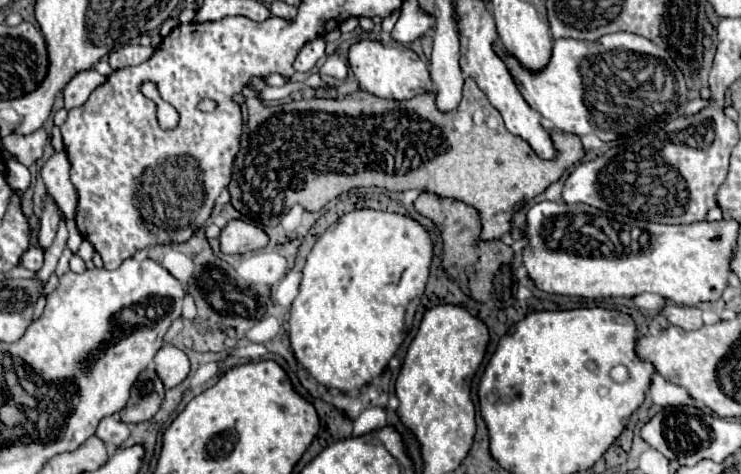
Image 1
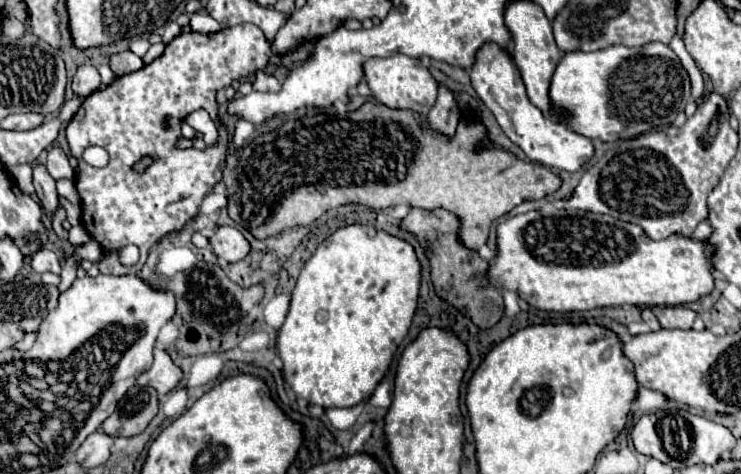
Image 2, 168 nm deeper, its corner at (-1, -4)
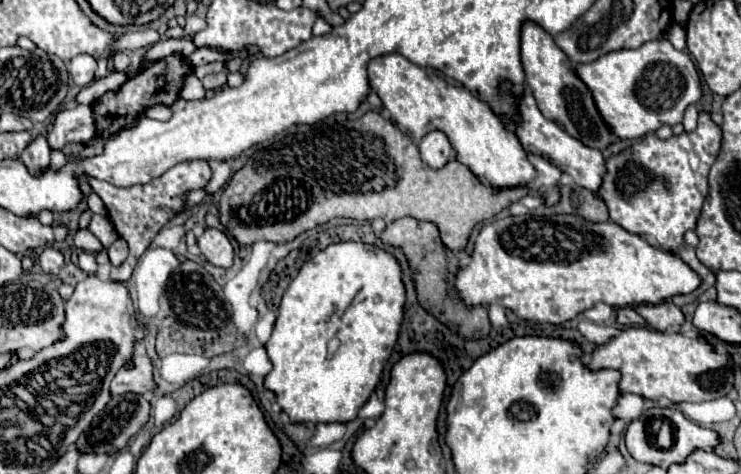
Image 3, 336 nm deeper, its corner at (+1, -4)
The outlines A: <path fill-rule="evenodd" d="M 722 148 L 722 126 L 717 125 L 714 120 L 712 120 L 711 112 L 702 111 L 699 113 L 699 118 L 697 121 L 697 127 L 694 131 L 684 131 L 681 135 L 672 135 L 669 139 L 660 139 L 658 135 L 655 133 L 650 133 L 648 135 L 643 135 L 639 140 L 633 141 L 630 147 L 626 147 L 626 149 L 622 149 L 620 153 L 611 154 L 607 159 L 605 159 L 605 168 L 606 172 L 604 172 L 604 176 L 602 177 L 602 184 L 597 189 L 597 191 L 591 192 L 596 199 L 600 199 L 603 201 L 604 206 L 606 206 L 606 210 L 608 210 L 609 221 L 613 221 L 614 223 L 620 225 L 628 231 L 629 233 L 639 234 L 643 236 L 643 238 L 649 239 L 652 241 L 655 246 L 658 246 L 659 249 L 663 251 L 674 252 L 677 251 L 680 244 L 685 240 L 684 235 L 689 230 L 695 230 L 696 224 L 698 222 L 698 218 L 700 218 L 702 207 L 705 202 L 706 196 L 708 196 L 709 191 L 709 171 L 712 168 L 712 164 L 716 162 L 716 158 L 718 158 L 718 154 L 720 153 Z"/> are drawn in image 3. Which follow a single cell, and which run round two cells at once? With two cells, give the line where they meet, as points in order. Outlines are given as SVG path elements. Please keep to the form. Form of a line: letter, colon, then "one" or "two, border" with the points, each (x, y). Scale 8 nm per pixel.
A: one

